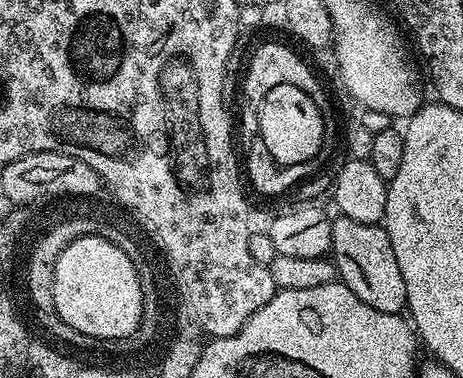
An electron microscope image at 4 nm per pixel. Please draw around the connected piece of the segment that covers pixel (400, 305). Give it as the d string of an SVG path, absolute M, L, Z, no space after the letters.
M337 216L332 221L330 260L336 267L339 280L350 287L362 303L370 303L374 311L405 312L408 303L406 282L402 280L394 247L390 247L390 235L386 235L383 224L358 223L358 219Z

